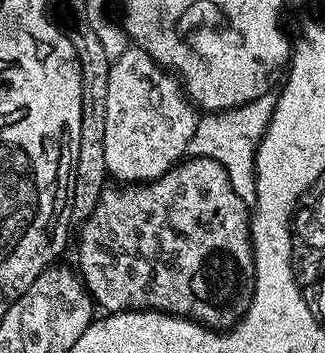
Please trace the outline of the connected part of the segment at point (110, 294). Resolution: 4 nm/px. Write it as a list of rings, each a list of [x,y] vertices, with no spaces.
[[[187,157],[171,166],[163,178],[145,184],[130,184],[123,188],[114,184],[102,191],[96,208],[86,221],[81,223],[82,235],[78,238],[78,266],[80,277],[93,301],[106,312],[161,312],[176,314],[179,318],[191,318],[202,326],[229,328],[245,314],[250,306],[250,296],[254,288],[254,246],[250,243],[250,214],[248,203],[236,194],[229,182],[225,168],[212,158]]]

